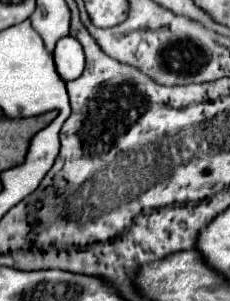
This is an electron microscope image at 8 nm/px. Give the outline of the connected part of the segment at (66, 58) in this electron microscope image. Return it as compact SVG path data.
M72 36L58 40L56 50L54 50L54 62L56 62L56 70L64 82L80 78L80 74L84 70L84 52L82 52L80 42L74 40Z

